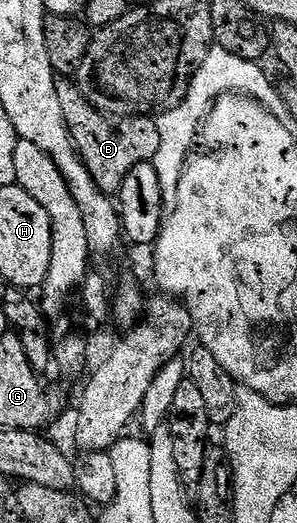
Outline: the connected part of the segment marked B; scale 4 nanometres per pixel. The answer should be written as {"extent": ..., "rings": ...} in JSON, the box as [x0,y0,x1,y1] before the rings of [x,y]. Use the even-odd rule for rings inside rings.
{"extent":[55,81,160,196],"rings":[[[55,81],[56,96],[60,96],[60,109],[72,136],[78,154],[84,160],[96,188],[106,194],[116,196],[124,184],[124,176],[136,168],[136,164],[153,162],[156,152],[160,152],[160,128],[153,117],[117,118],[101,114],[80,92],[77,81]]]}

